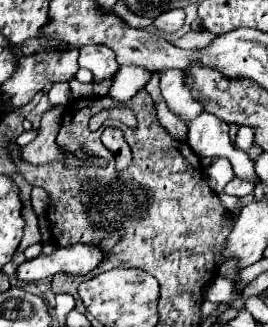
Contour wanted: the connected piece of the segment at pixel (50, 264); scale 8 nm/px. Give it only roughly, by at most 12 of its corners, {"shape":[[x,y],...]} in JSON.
{"shape":[[88,243],[24,261],[18,279],[86,275],[106,253]]}

